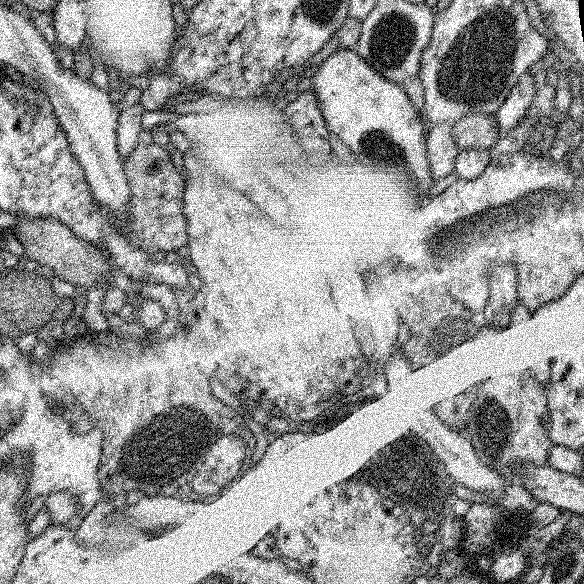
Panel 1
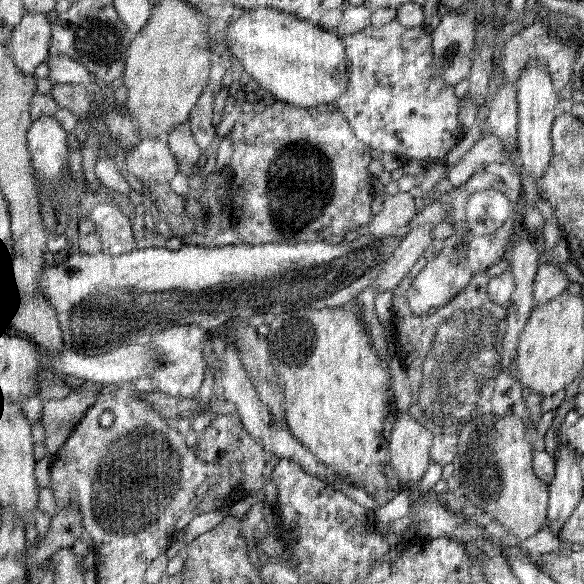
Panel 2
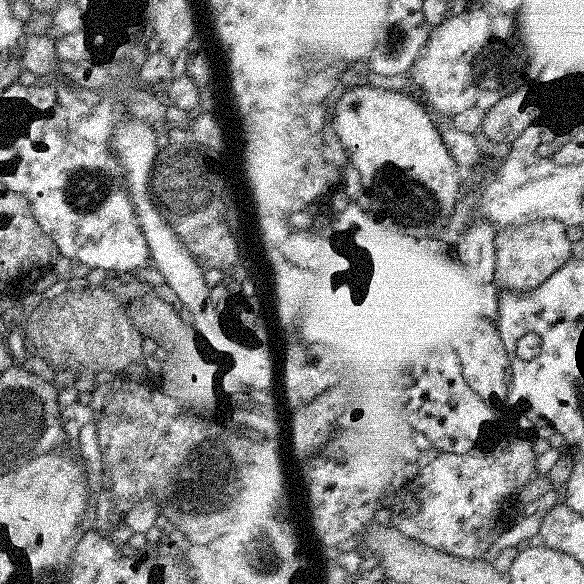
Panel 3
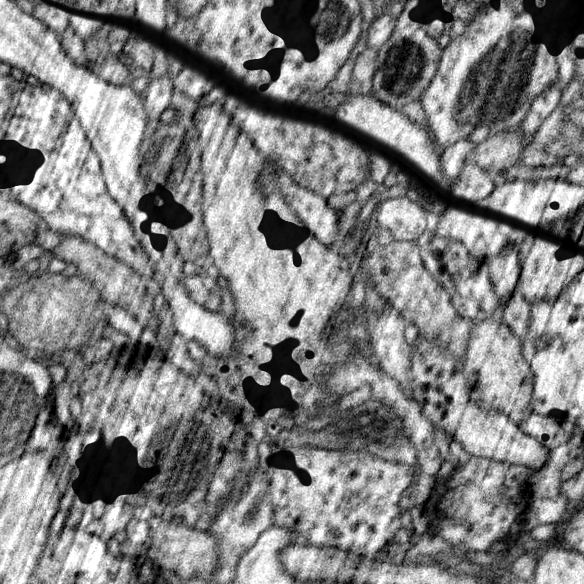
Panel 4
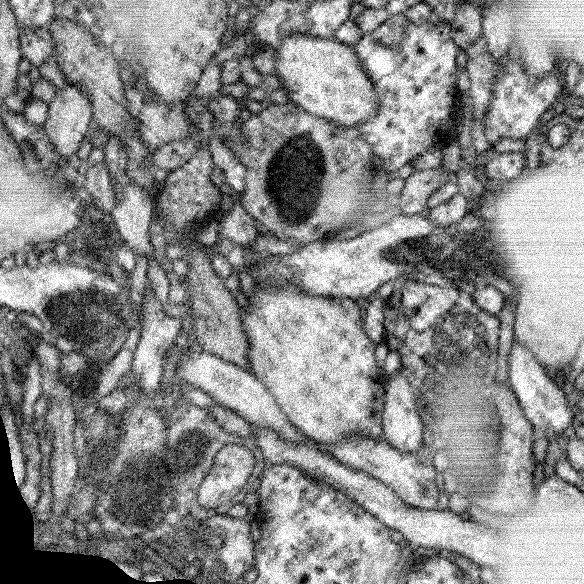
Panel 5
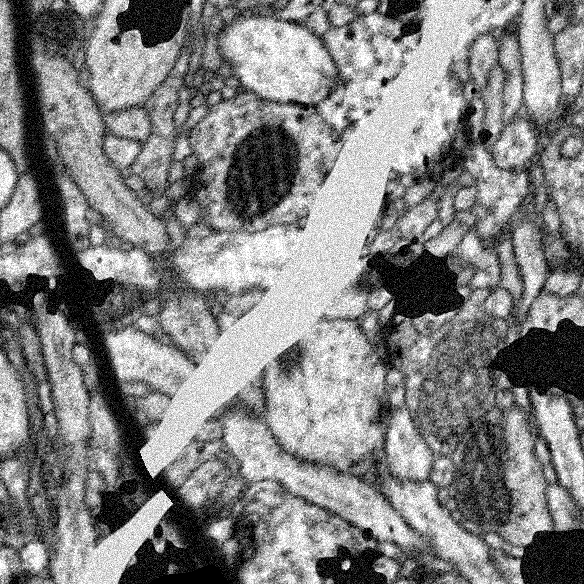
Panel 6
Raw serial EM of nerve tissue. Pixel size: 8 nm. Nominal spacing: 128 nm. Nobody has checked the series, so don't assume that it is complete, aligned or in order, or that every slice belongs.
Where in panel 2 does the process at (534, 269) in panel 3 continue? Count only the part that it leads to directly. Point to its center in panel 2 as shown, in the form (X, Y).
(553, 344)

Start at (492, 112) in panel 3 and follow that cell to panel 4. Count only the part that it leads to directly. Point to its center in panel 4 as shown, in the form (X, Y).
(498, 155)

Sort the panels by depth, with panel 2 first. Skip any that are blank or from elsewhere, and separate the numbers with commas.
2, 6, 5, 1, 4, 3

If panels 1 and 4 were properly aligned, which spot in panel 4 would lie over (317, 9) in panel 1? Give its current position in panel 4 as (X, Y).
(322, 38)

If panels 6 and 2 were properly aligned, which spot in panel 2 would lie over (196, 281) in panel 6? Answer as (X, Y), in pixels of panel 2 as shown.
(239, 292)

